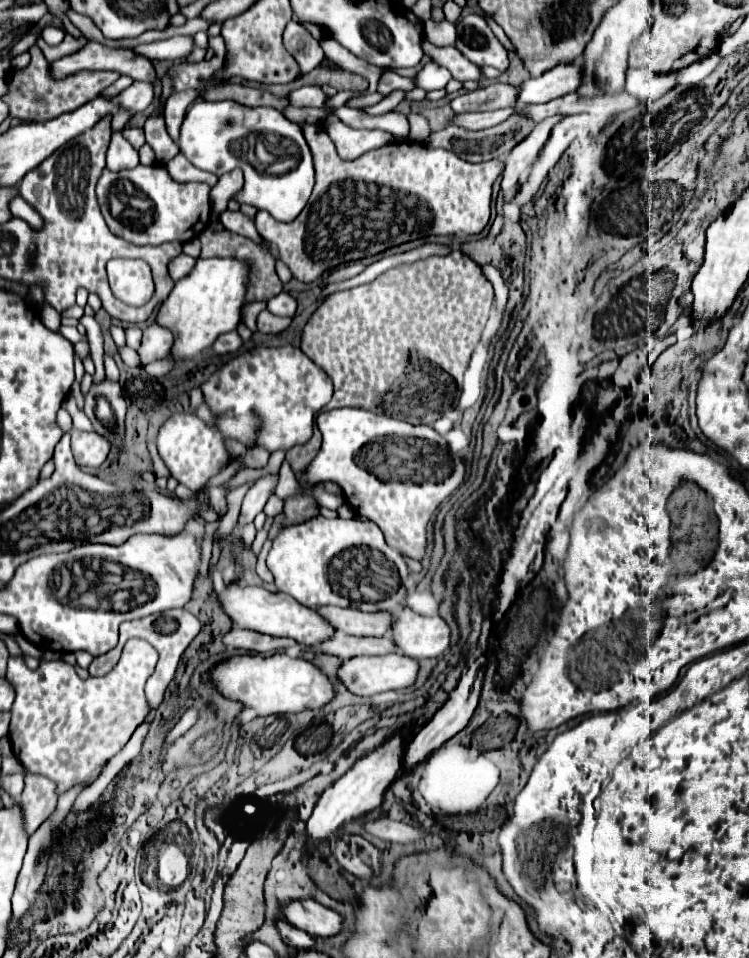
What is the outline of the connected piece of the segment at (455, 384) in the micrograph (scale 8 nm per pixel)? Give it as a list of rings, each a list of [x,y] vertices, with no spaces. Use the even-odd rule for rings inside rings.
[[[455,250],[451,252],[449,256],[431,256],[431,258],[425,258],[425,260],[419,260],[419,262],[413,262],[413,264],[403,264],[403,266],[397,266],[393,270],[387,270],[383,272],[381,276],[377,276],[373,282],[369,284],[363,284],[363,286],[357,286],[357,288],[351,288],[351,290],[343,290],[343,292],[337,292],[337,294],[331,294],[315,312],[313,316],[309,318],[309,322],[305,324],[303,328],[303,342],[301,342],[301,350],[333,380],[333,398],[327,402],[327,406],[323,410],[333,410],[333,408],[343,408],[343,406],[351,406],[351,408],[365,408],[365,410],[371,410],[375,414],[389,414],[389,416],[403,416],[405,420],[421,420],[423,422],[423,416],[427,416],[427,412],[433,412],[435,418],[439,418],[443,414],[443,410],[447,408],[453,408],[461,396],[461,386],[463,386],[463,374],[469,366],[469,360],[471,360],[471,354],[475,350],[475,346],[479,344],[481,340],[481,334],[485,330],[485,324],[489,320],[489,314],[491,314],[491,306],[493,306],[493,286],[485,280],[481,268],[469,258],[465,256],[461,250]],[[423,306],[437,306],[437,312],[433,308],[431,312],[431,320],[427,318],[427,310]]]

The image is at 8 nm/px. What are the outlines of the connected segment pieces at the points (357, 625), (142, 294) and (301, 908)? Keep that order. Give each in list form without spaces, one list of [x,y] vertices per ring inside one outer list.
[[[323,606],[317,610],[329,624],[343,634],[353,636],[385,636],[393,628],[393,614],[389,612],[361,612],[353,608]]]
[[[111,260],[107,262],[107,276],[113,294],[131,306],[143,306],[153,296],[153,290],[141,290],[141,280],[151,286],[151,278],[143,278],[141,266],[133,266],[127,260]]]
[[[315,900],[291,902],[283,908],[283,914],[287,922],[309,932],[315,938],[337,936],[343,930],[343,916]]]

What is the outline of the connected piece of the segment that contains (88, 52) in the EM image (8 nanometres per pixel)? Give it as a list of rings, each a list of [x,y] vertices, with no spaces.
[[[87,40],[87,44],[77,50],[71,56],[63,56],[61,60],[51,62],[49,66],[53,80],[63,80],[69,78],[77,72],[89,70],[89,72],[97,72],[97,70],[113,70],[119,74],[127,74],[133,80],[149,80],[149,82],[157,82],[157,100],[153,102],[155,108],[159,106],[159,96],[161,96],[161,82],[155,76],[153,64],[143,58],[133,54],[131,50],[121,50],[121,48],[109,48],[97,40]]]

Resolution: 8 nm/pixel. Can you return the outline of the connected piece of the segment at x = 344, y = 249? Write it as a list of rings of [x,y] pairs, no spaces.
[[[303,122],[301,124],[301,130],[305,132],[305,140],[313,152],[313,162],[315,162],[315,188],[313,188],[313,194],[309,198],[309,204],[305,206],[305,210],[289,224],[285,222],[277,222],[269,212],[259,212],[255,216],[255,226],[257,226],[257,232],[267,240],[271,242],[273,246],[277,246],[279,250],[279,260],[287,264],[287,268],[291,270],[293,278],[297,278],[299,282],[315,282],[319,280],[325,272],[329,272],[331,268],[337,268],[341,264],[347,264],[351,260],[359,260],[359,258],[367,258],[367,256],[375,256],[375,254],[381,254],[385,250],[389,250],[391,246],[399,246],[399,244],[405,244],[405,242],[413,242],[413,240],[419,240],[419,238],[427,238],[427,236],[455,236],[455,234],[469,234],[469,236],[475,236],[475,234],[481,234],[481,230],[487,226],[489,218],[491,218],[491,192],[493,192],[493,184],[495,180],[501,176],[503,172],[503,156],[501,158],[495,158],[491,162],[481,162],[481,164],[471,164],[471,162],[465,162],[461,160],[457,154],[445,150],[445,148],[429,148],[425,146],[423,142],[393,142],[385,148],[379,148],[379,150],[371,150],[367,152],[365,156],[353,160],[353,162],[345,162],[339,158],[329,134],[325,132],[323,128],[323,122],[317,122],[317,124],[307,124]]]

